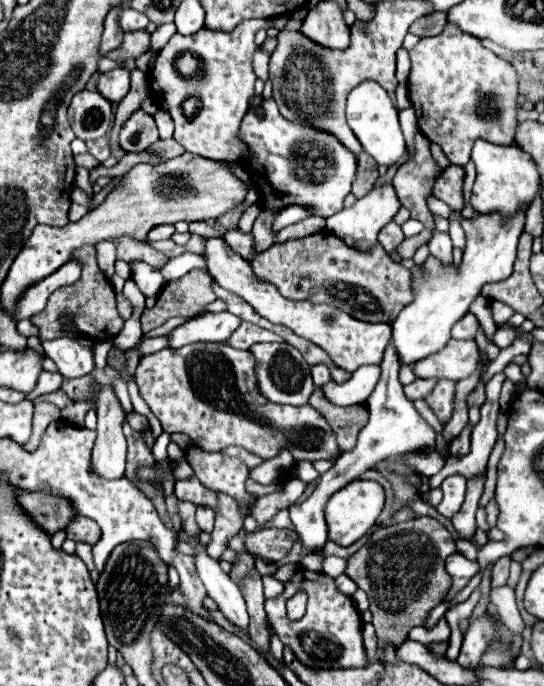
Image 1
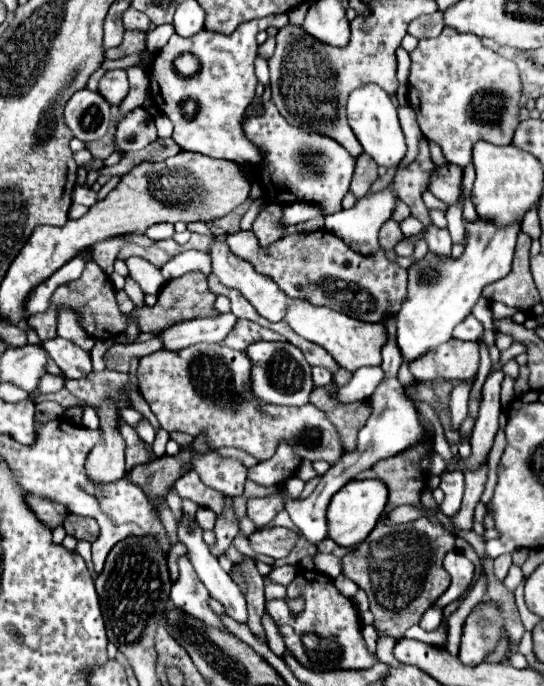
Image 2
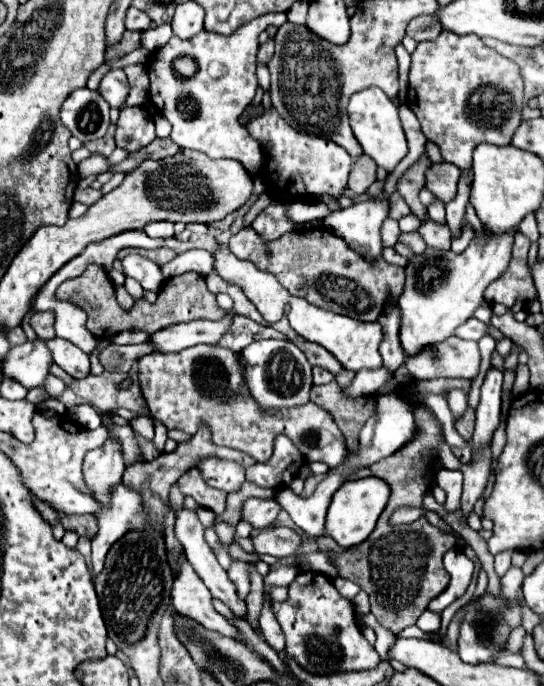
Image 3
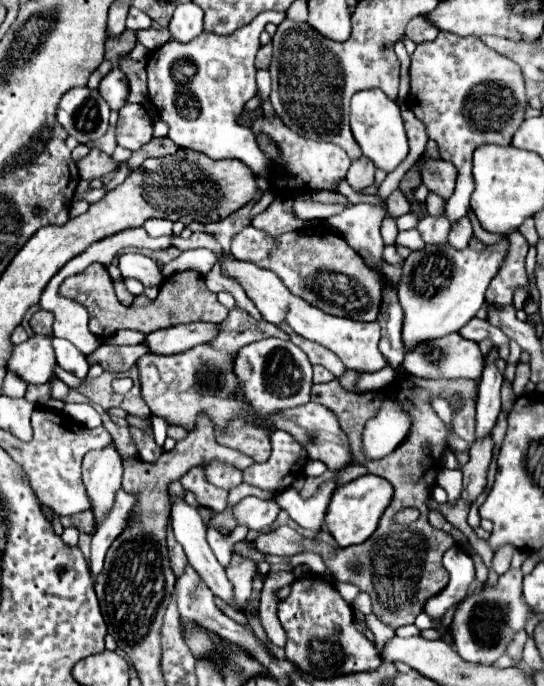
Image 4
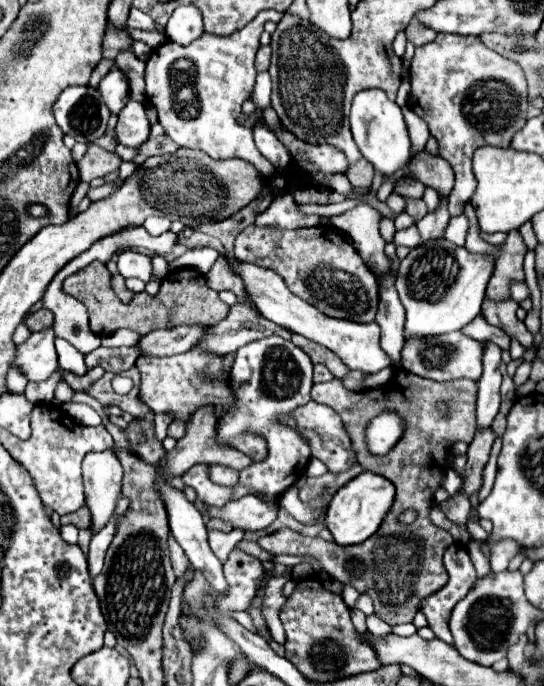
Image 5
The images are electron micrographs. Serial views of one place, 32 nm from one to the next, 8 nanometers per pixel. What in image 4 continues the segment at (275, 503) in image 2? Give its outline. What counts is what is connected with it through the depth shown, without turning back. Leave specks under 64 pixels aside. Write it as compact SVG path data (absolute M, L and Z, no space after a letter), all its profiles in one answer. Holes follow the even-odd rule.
M254 496L242 498L232 506L232 516L248 530L266 530L278 516L280 506L274 500L260 500Z

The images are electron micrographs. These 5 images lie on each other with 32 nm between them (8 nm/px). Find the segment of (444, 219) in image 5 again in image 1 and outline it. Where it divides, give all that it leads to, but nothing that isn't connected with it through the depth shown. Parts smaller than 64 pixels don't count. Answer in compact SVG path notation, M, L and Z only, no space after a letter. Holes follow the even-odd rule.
M434 228L428 240L428 248L432 256L442 260L442 264L452 264L452 240L446 232L440 232Z

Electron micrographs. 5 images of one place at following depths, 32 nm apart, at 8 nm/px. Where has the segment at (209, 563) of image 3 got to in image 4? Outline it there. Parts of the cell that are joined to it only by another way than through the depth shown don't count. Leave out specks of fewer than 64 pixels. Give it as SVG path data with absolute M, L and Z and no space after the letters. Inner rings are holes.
M170 496L170 520L172 520L172 530L176 540L180 542L180 546L184 548L186 556L188 556L188 564L200 574L200 578L206 582L206 586L214 592L214 596L222 598L222 600L230 600L232 598L232 584L228 582L226 574L224 574L224 566L216 560L214 552L210 550L208 542L206 542L206 524L202 520L202 516L198 514L198 508L192 508L184 498L178 496Z

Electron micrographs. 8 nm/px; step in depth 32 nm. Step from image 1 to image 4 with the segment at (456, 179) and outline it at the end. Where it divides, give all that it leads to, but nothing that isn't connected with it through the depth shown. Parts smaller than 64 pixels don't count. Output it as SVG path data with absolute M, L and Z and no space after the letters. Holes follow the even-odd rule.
M426 154L420 156L416 162L416 168L420 172L422 184L436 192L440 198L448 200L450 194L454 192L454 182L456 182L456 168L444 160L434 160Z

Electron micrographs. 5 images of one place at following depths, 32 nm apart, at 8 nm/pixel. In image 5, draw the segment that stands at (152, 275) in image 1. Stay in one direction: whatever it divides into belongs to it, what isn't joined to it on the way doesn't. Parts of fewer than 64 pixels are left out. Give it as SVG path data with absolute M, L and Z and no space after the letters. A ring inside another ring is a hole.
M124 250L118 254L118 272L124 276L124 278L140 278L144 282L150 280L152 276L152 266L150 266L150 258L140 254L140 252L134 252L134 250Z

